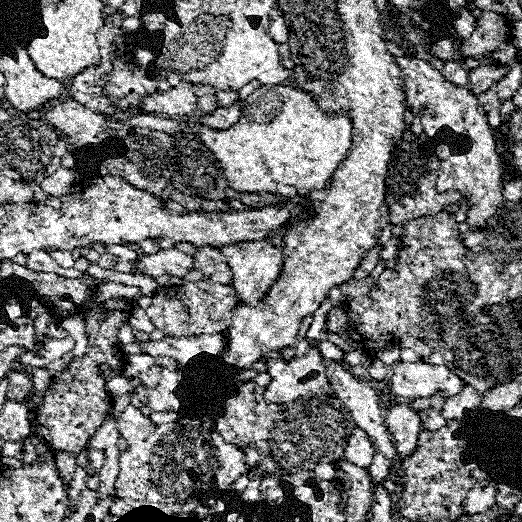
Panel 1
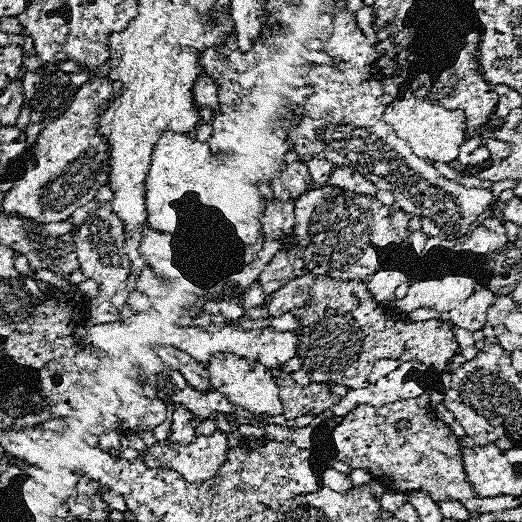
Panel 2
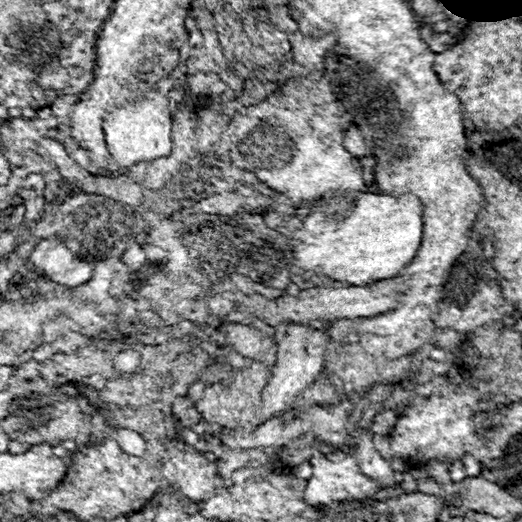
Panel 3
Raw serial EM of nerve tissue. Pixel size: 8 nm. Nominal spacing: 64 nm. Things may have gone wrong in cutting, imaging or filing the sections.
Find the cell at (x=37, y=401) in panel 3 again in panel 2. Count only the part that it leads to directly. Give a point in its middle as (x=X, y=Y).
(x=488, y=398)

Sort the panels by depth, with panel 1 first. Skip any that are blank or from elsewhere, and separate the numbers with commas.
1, 3, 2

